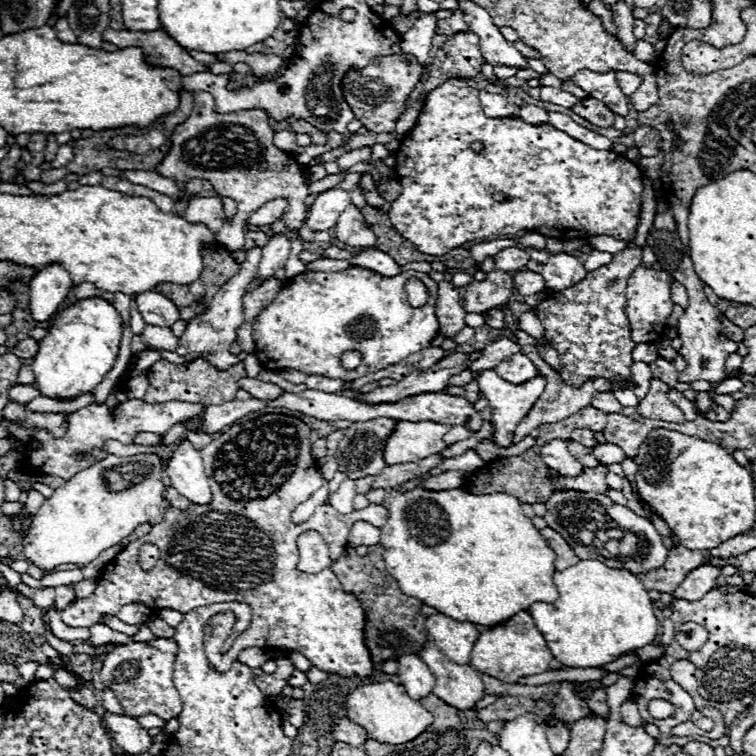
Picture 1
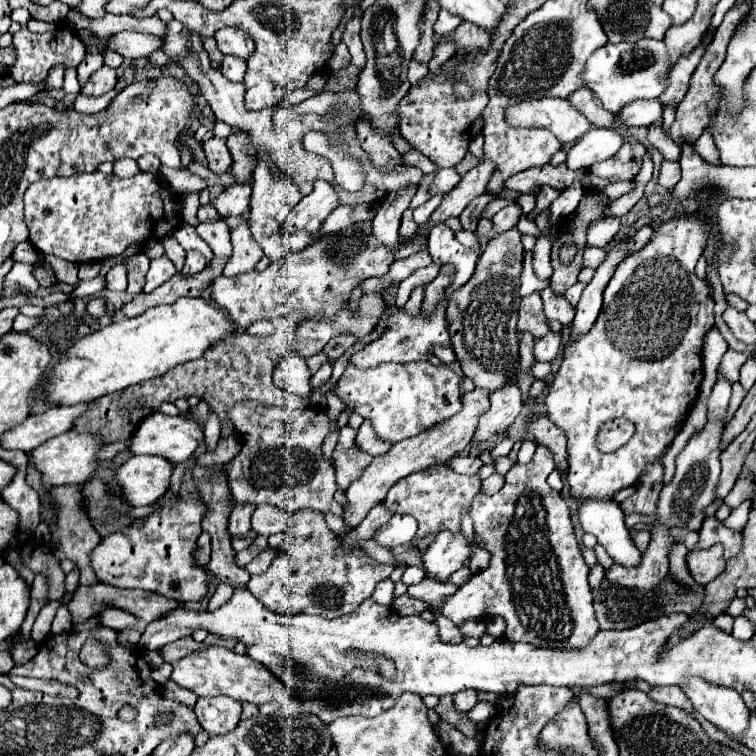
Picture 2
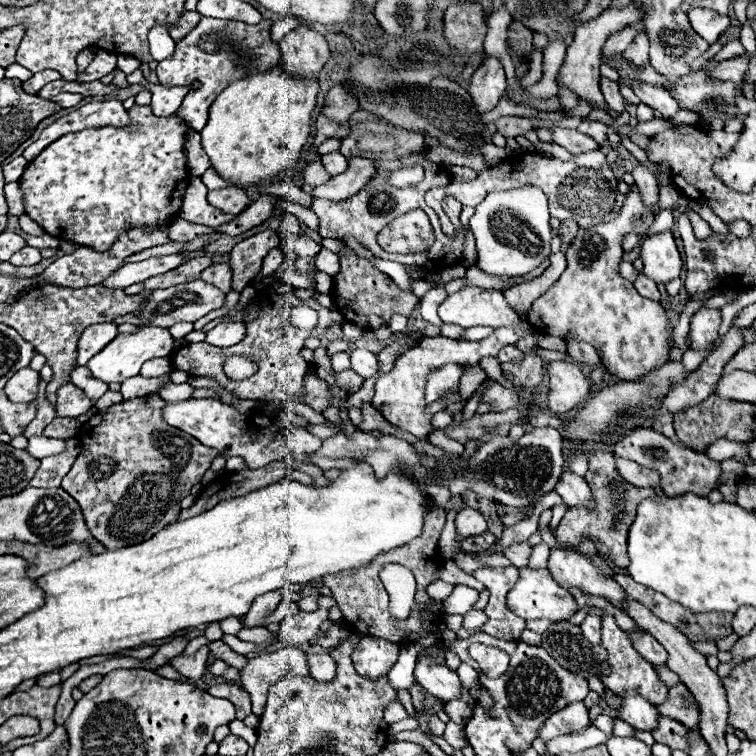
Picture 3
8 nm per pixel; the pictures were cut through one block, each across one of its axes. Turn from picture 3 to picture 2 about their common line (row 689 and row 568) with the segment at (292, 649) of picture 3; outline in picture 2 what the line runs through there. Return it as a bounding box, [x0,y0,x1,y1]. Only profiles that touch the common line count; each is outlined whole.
[246,548,278,574]

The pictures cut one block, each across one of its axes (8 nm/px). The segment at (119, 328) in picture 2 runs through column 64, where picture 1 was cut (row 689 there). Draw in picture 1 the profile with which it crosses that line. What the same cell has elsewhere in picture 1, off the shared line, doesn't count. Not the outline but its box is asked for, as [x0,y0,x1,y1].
[344,680,434,744]

